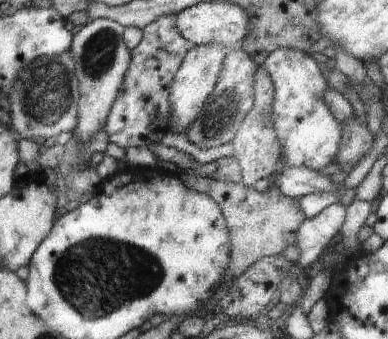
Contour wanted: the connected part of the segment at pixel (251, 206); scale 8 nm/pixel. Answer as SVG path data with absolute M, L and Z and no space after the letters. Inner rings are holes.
M281 162L277 172L271 176L272 185L269 193L260 193L255 188L247 188L243 182L232 183L218 181L202 176L198 171L178 171L176 176L190 189L208 194L221 209L228 226L230 245L230 263L222 282L243 274L251 264L260 258L279 255L287 246L295 242L299 225L306 219L299 208L298 200L282 195L274 186L274 176L282 171Z

